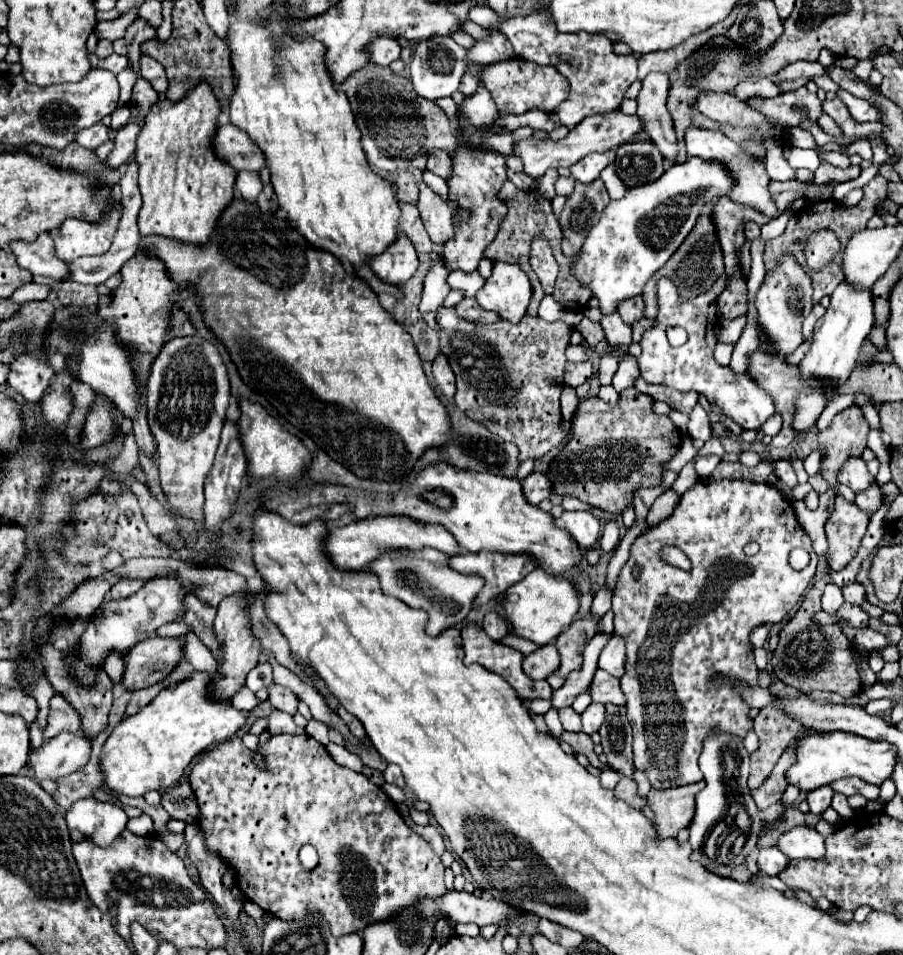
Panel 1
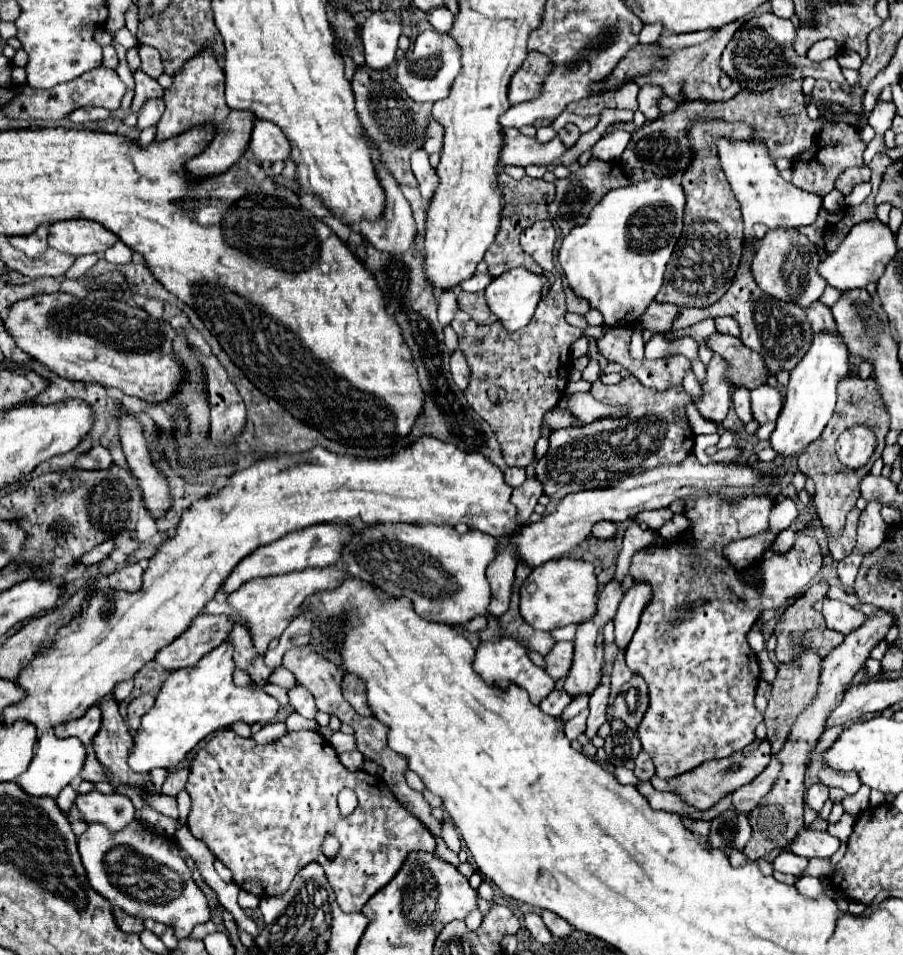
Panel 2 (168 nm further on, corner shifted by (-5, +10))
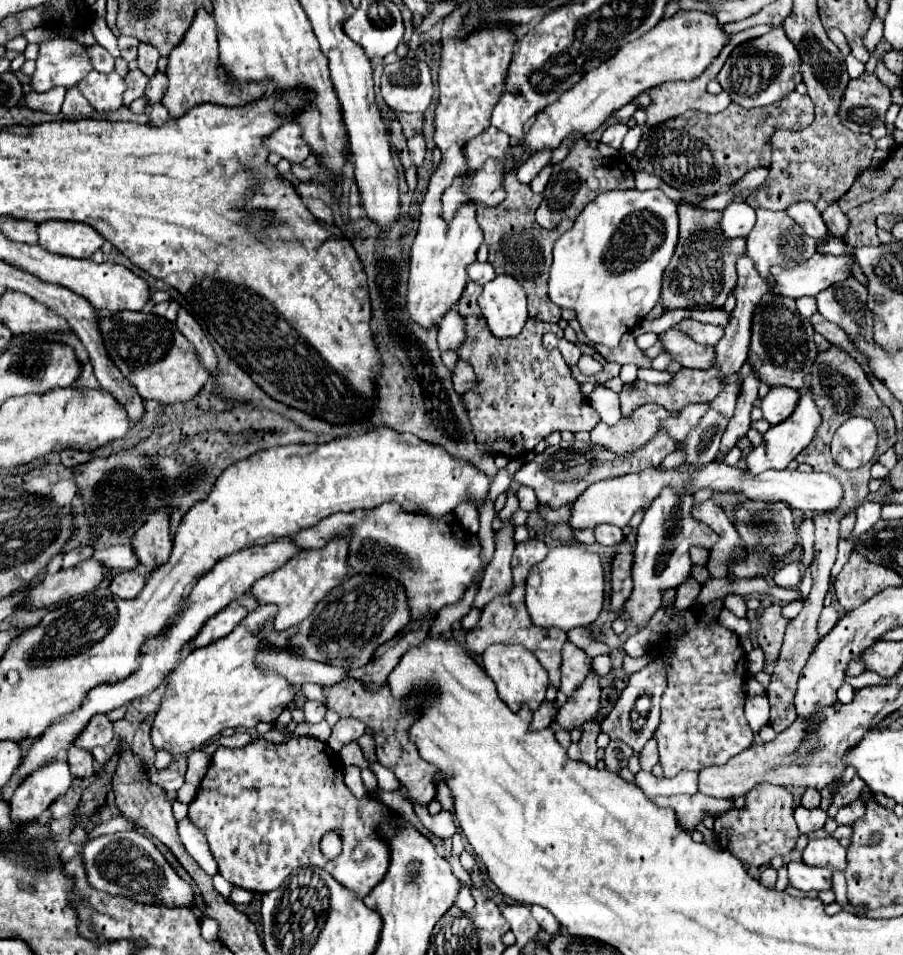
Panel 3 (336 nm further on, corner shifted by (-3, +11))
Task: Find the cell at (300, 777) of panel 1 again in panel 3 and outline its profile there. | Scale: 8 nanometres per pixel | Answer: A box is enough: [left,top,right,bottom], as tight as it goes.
[188,736,396,900]

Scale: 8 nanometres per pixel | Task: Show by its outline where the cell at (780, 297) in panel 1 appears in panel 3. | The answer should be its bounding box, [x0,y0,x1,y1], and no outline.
[748,210,816,286]

